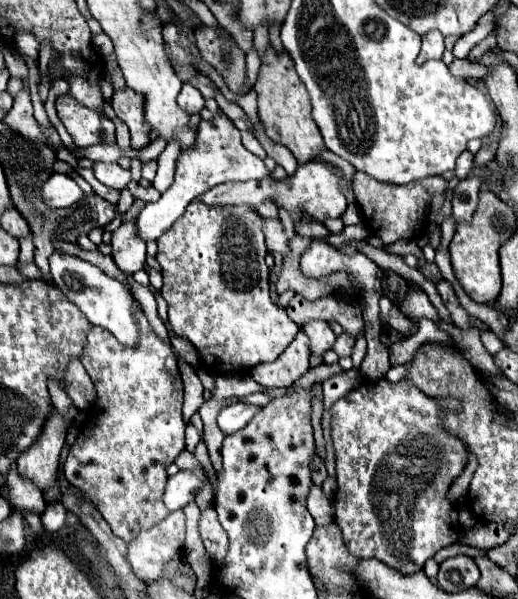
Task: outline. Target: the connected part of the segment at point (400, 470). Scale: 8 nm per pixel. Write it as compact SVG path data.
M360 378L360 384L354 390L332 404L330 428L338 480L338 490L334 494L336 524L340 526L344 544L352 556L378 558L402 574L414 574L422 570L424 562L440 548L458 542L462 526L458 522L458 510L446 498L446 492L462 474L468 460L464 442L440 426L448 410L460 410L460 402L456 398L428 398L406 378L398 382L390 382L388 378Z

